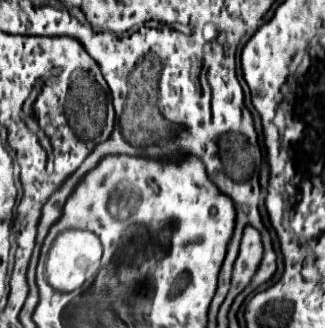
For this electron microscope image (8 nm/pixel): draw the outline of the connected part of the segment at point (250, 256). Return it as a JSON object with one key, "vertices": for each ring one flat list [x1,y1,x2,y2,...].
{"vertices":[[246,227,242,233,242,241,240,241,240,253,234,261,234,269,232,269,232,287,230,287,230,295,238,295,248,281,252,279,252,275,256,273,256,267,260,263,260,255,262,255,262,241,260,241,260,233,254,227]]}

